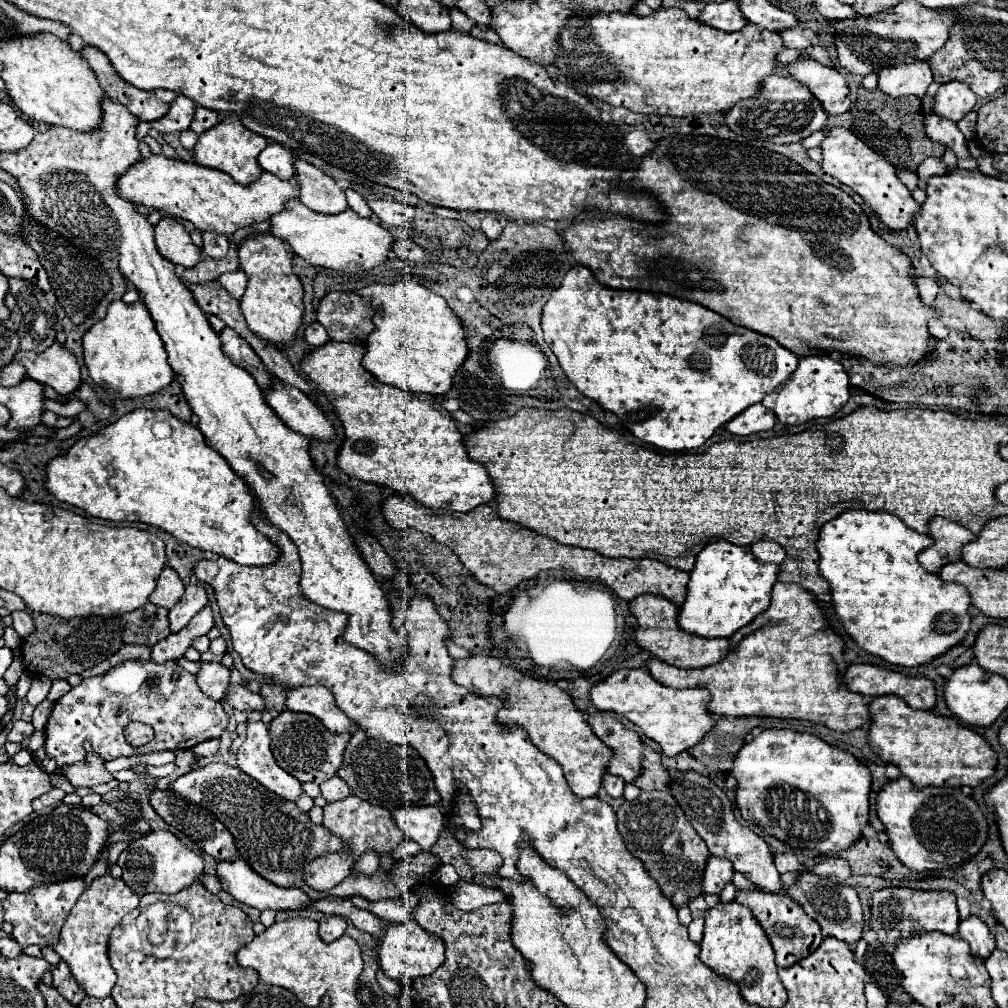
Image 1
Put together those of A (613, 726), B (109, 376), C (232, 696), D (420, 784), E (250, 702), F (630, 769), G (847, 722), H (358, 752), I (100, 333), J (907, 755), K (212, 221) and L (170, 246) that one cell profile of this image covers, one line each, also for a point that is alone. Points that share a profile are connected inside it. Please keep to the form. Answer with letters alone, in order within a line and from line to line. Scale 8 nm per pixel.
A F
B I
C E
D H
G
J
K
L

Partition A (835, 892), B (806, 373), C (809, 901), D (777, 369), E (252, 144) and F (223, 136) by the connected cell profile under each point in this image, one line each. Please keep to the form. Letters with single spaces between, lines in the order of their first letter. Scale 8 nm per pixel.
A C
B
D
E F

